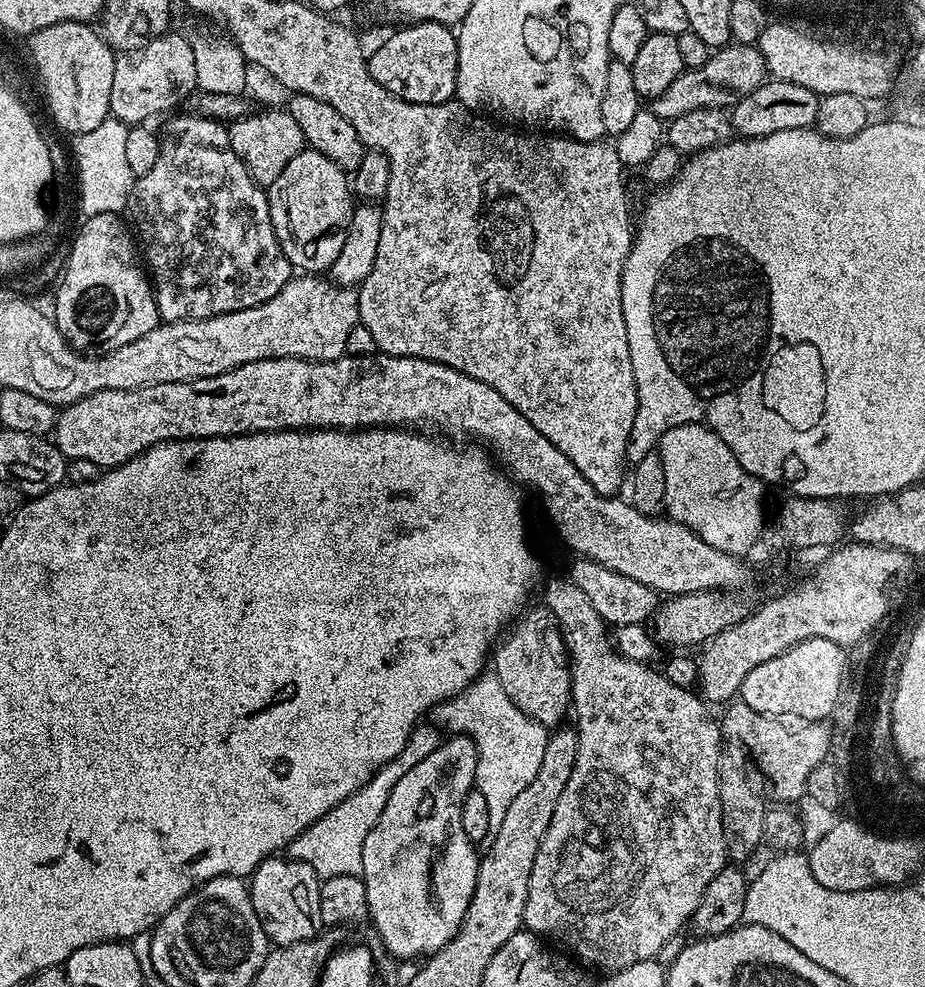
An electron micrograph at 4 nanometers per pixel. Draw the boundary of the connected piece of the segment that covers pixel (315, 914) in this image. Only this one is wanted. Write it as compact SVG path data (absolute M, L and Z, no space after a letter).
M277 854L261 862L250 877L254 914L273 945L281 948L304 946L322 931L320 886L322 879L305 861Z

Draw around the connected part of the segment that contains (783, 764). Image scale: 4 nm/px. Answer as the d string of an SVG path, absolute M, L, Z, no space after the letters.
M732 702L723 709L724 720L719 721L721 733L728 736L748 753L751 763L764 775L768 788L776 802L796 800L808 790L810 770L829 759L829 725L824 722L800 722L797 728L787 728L783 719L763 716L758 710L750 710L742 702Z

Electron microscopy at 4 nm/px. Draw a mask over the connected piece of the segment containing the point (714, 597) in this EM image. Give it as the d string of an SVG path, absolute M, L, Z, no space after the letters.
M728 590L687 592L681 596L668 596L665 601L651 617L650 628L657 641L669 640L676 650L692 650L695 644L703 645L710 637L737 624L750 611L749 605L744 605L736 594Z

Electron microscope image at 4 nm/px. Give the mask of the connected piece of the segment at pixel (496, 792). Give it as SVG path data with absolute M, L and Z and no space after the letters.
M481 674L469 688L463 688L459 694L449 700L443 700L441 704L435 704L430 713L431 723L448 734L470 736L480 751L480 766L478 779L474 785L482 794L486 794L486 807L490 813L490 833L498 831L502 827L502 817L510 802L534 782L534 774L538 774L538 766L542 766L542 753L546 751L546 742L550 735L549 729L543 724L522 714L514 702L510 702L510 694L502 690L502 682L498 682L495 674Z

